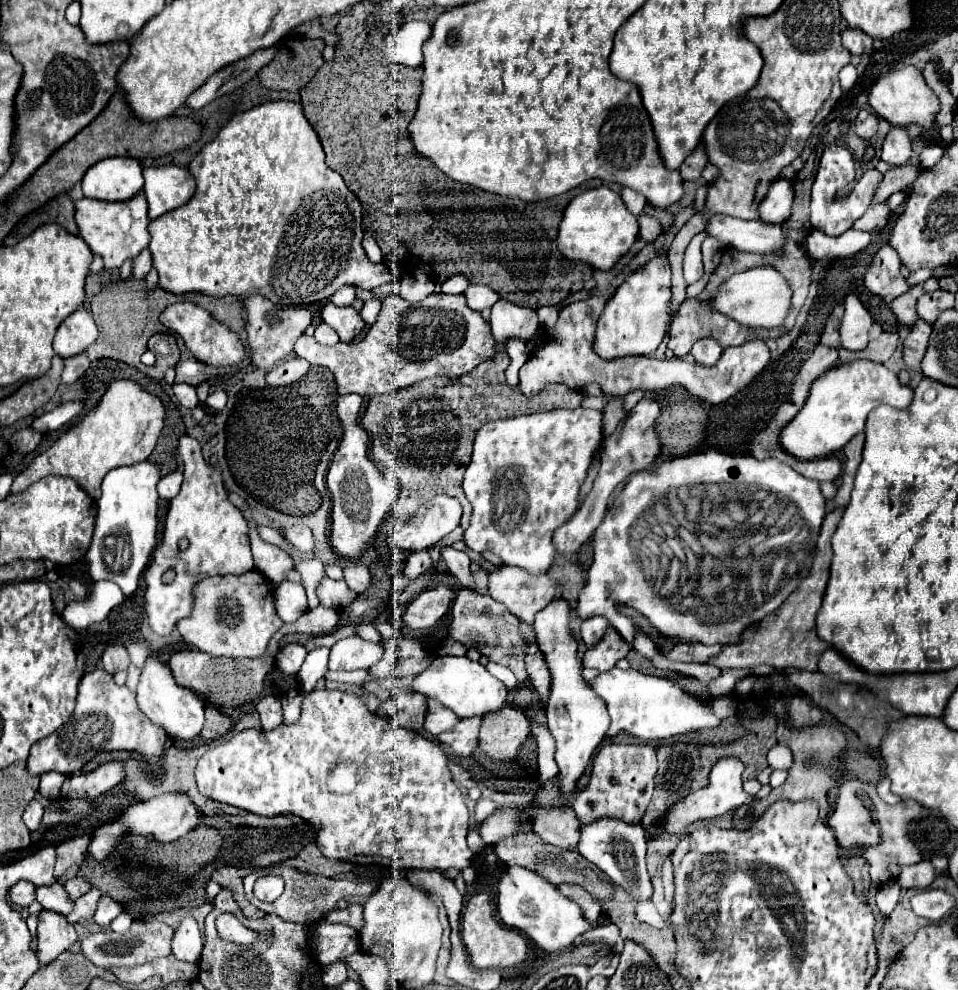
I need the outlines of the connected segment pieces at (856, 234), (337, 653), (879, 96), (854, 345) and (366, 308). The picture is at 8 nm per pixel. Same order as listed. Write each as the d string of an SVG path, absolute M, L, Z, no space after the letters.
M849 229L847 233L839 237L827 237L825 233L813 231L807 237L807 249L813 259L827 261L827 259L839 259L839 257L851 257L857 251L863 251L871 243L873 235L865 231Z
M345 637L331 647L329 669L331 671L369 669L381 657L383 657L383 647L379 643L369 643L359 637Z
M907 65L903 69L881 75L877 79L877 83L871 87L869 105L875 109L875 113L879 117L883 117L885 121L889 121L895 127L919 125L923 131L935 129L935 117L941 111L941 103L939 103L937 95L927 87L923 73L913 65Z
M857 295L845 297L845 315L841 319L839 335L841 335L841 347L849 351L861 351L869 343L869 329L873 325L873 317L863 307Z
M369 299L369 301L365 301L365 305L361 309L361 317L367 325L373 325L377 321L379 311L381 311L381 301L379 299Z

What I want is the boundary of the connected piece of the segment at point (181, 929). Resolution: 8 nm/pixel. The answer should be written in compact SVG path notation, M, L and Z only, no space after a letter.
M185 917L183 923L177 927L177 933L173 939L173 955L179 961L199 963L201 949L203 949L203 939L199 935L199 927L193 917Z

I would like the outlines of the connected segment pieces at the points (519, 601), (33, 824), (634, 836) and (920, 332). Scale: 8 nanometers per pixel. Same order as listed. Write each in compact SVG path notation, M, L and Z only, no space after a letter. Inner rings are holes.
M501 567L493 573L489 573L489 595L503 603L515 617L519 617L521 621L525 623L533 623L535 615L547 607L551 601L557 601L557 599L563 599L563 585L555 583L553 579L549 579L547 575L529 575L527 571L519 569L519 567Z
M33 799L33 801L27 805L25 813L23 813L23 821L25 821L25 825L27 825L31 831L35 831L35 829L39 827L39 823L41 823L41 817L43 817L43 805L41 805L37 799Z
M597 819L591 825L581 827L581 841L577 845L577 851L595 863L601 871L609 875L609 879L625 889L637 903L635 907L635 917L641 923L653 925L653 927L663 927L663 919L657 913L651 897L653 897L653 885L645 867L645 849L647 849L647 839L641 823L625 823L619 819Z
M917 321L911 327L911 333L907 335L907 339L903 341L903 359L905 365L917 373L921 373L919 365L921 365L921 357L927 351L929 345L929 335L931 335L931 325L927 325L925 321Z

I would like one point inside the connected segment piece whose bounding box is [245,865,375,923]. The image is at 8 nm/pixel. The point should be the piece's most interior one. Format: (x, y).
(306, 898)

